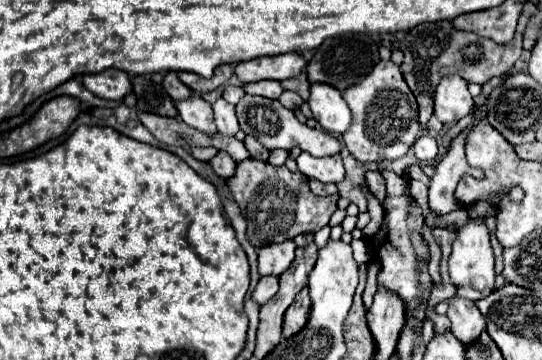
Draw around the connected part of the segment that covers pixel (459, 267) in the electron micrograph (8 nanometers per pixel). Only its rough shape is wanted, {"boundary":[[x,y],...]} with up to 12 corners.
{"boundary":[[470,219],[448,259],[456,297],[494,289],[494,253],[482,219]]}

